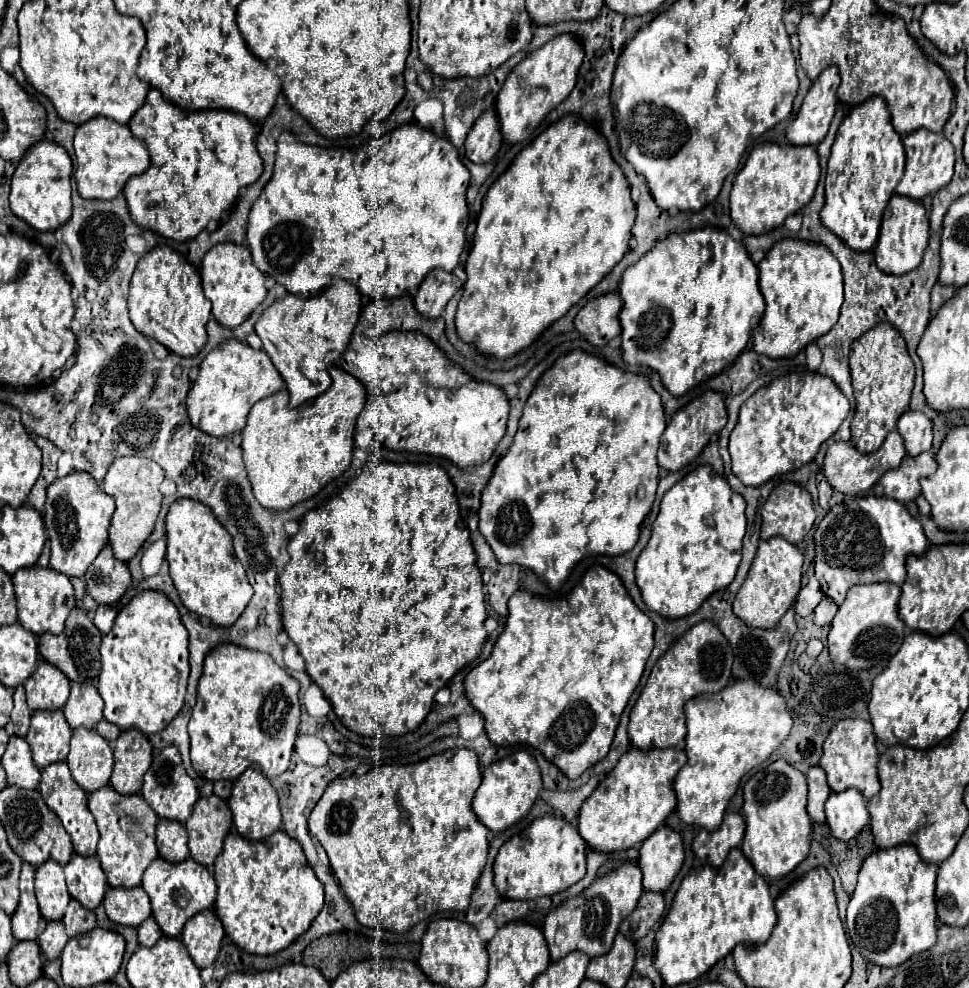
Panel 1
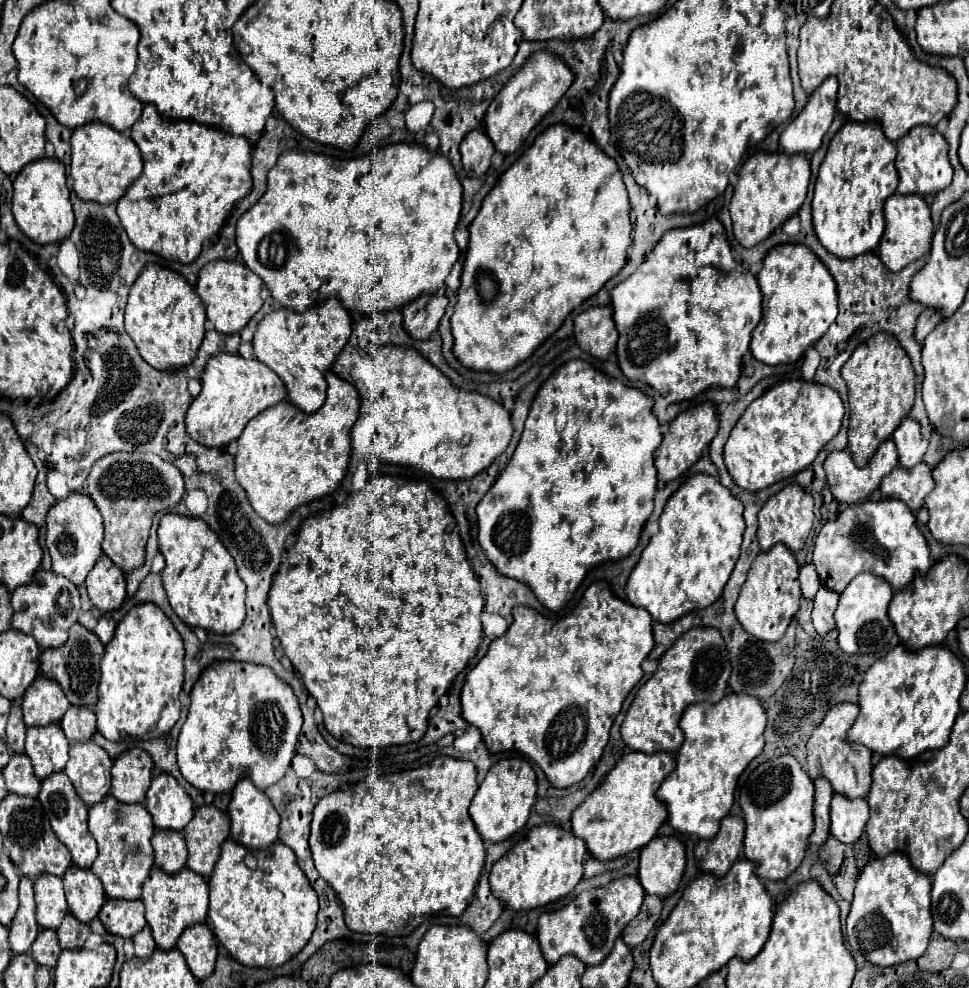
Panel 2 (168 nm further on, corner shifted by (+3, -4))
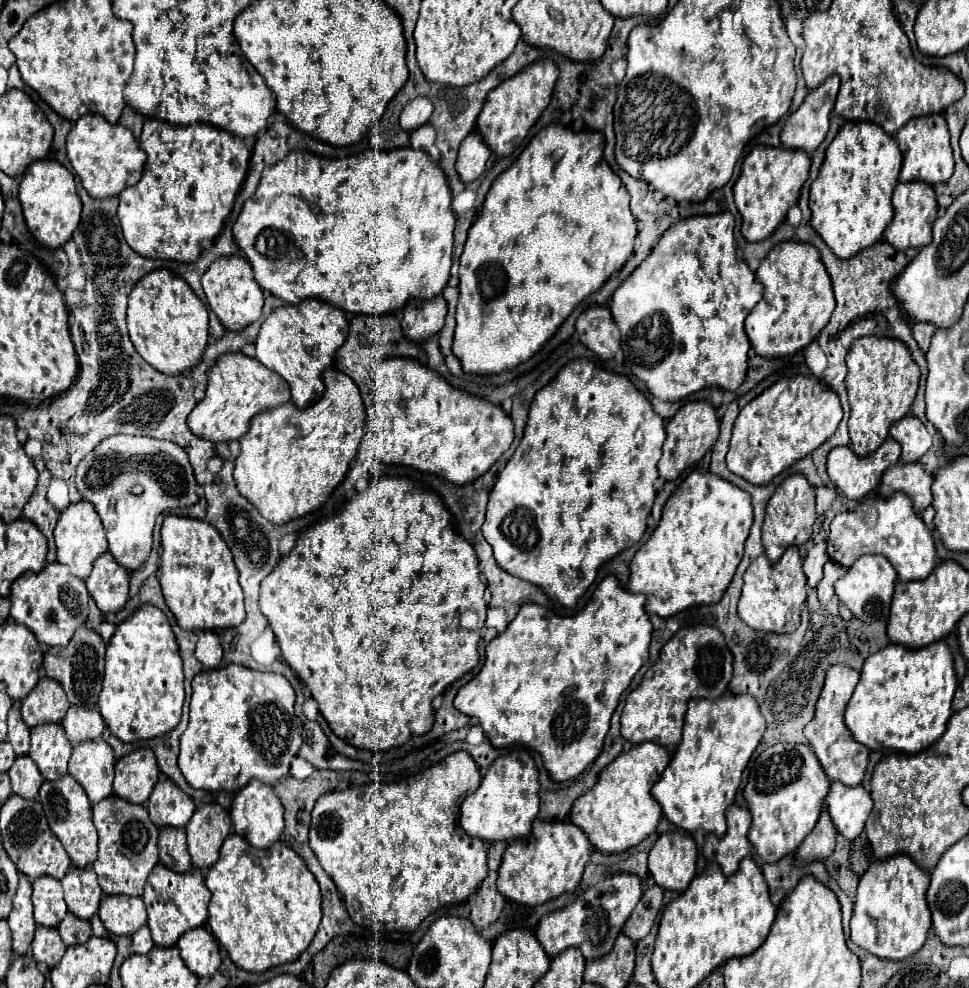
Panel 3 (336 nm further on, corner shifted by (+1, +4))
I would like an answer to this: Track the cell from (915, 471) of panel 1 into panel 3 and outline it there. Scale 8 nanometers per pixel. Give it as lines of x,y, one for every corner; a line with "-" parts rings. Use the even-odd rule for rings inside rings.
899,460
897,464
885,470
877,486
877,492
883,498
895,492
903,492
913,500
913,510
921,514
931,504
931,482
933,482
933,476
927,474
919,462
905,464

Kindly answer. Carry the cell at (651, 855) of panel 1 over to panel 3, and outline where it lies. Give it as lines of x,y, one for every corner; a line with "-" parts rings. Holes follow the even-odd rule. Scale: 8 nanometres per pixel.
665,832
649,852
649,874
663,890
683,892
697,868
695,840
685,832

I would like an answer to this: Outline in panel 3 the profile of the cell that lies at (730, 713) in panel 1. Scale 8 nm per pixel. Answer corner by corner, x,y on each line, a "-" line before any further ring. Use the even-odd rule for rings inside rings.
725,694
717,700
693,698
685,714
683,740
651,790
663,816
687,832
725,834
725,810
733,804
743,768
765,732
765,718
749,694

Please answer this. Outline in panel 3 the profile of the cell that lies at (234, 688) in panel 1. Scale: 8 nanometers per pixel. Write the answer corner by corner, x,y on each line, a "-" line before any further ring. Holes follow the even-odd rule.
225,666
215,670
203,670
193,678
191,696
191,718
189,726
181,736
179,768
189,786
199,790
225,790
237,792
249,780
259,778
261,782
273,786
277,780
287,776
291,760
301,748
301,720
293,712
295,692
289,680
273,672
257,672
243,666

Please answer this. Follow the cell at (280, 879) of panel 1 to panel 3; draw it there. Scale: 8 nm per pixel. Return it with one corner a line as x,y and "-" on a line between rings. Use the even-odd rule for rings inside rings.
229,834
221,846
219,860
209,868
205,886
211,892
209,902
209,928
217,942
227,950
233,964
247,972
265,972
273,966
293,962
313,940
321,922
321,890
315,876
309,872
297,852
283,842
275,842
263,850
261,866
247,866
247,854
241,852
241,836

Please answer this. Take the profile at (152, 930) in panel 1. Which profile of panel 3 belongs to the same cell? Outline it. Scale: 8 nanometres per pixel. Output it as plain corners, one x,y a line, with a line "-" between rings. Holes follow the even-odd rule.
147,926
139,928
137,934
131,936
131,940
133,940
133,952
135,954
145,954
145,952
149,952
155,946
153,938
151,938
151,932
149,932

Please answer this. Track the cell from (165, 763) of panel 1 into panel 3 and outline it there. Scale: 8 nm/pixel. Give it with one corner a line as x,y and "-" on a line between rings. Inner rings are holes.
169,778
159,780
147,802
149,818
159,828
163,826
185,826
195,812
195,804
181,788
177,788

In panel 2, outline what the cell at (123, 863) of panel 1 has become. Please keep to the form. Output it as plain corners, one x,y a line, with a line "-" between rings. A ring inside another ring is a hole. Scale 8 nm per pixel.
111,794
89,808
89,832
97,840
99,856
91,870
101,878
107,898
141,898
141,886
153,868
153,820
143,804
123,804

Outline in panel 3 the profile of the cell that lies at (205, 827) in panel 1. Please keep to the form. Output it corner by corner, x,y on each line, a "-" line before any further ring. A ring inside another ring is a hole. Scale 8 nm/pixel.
203,804
185,826
187,846
195,868
209,868
219,858
219,848
231,832
231,818
219,804

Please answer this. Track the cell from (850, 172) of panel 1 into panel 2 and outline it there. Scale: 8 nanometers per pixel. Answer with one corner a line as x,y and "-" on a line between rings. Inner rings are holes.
849,120
831,140
819,168
813,196
813,226
819,242
839,258
855,258
879,246
885,228
883,202
895,194
899,174
895,168
897,146
883,136
879,122

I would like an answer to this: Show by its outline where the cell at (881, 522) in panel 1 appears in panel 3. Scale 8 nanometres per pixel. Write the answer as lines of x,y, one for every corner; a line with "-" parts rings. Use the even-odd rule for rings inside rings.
897,492
889,498
875,498
865,500
857,510
853,512
841,512
831,522
831,534
827,540
827,552
829,558
849,568
857,558
865,554
883,554
889,558
893,568
897,570
899,580
923,580
935,570
935,542
927,526
923,524
921,516
913,510
913,502
905,498
905,494
-
867,510
877,512
877,522
873,528
869,528
863,522
863,516

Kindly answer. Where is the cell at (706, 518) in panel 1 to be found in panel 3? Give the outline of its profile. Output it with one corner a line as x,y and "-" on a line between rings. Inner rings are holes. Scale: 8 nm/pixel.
691,472
675,494
663,506
663,516
653,536
637,550
633,556
629,570
629,590
635,594
645,594
645,610
647,614
657,614
661,618
669,618
689,606
697,604
715,604
725,594
745,550
745,540
749,536
753,524
753,508
751,496
733,486
731,482
711,474
711,472

